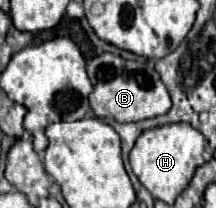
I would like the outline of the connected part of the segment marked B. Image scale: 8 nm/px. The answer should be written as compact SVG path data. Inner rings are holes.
M106 52L96 56L88 64L88 78L94 84L94 90L88 100L96 118L112 118L116 122L140 122L140 120L162 116L172 106L168 90L162 84L154 66L152 66L152 84L150 84L146 66L136 62L126 62L120 56Z

